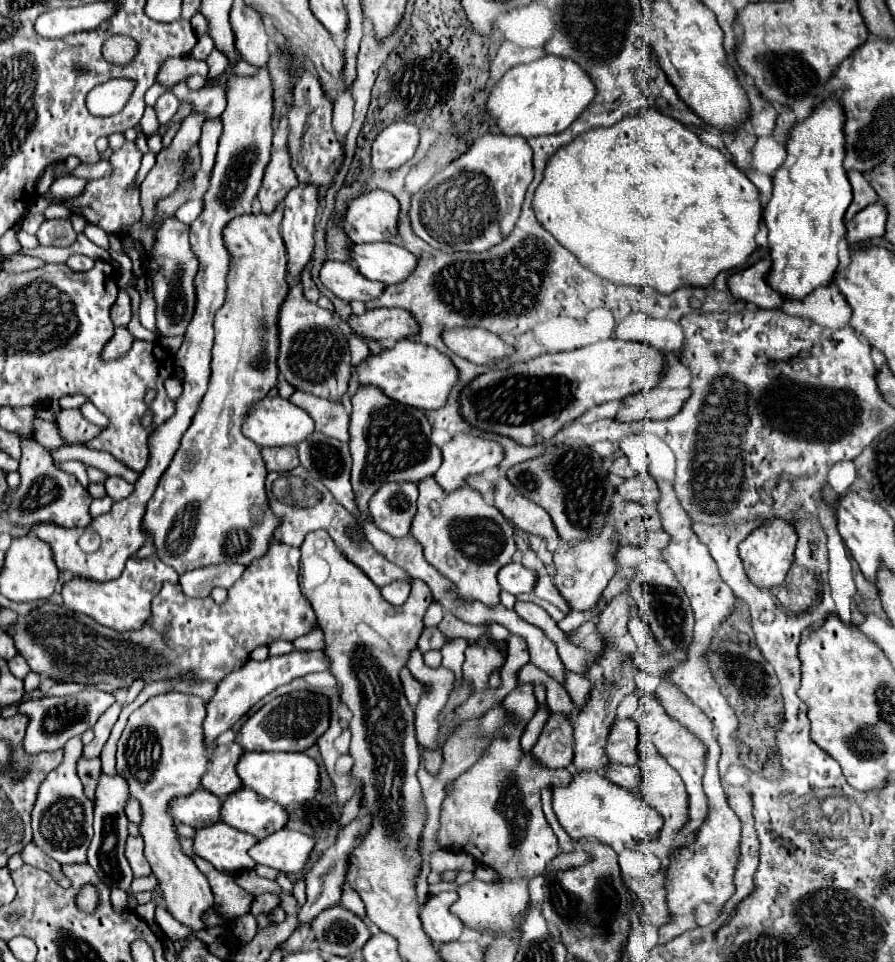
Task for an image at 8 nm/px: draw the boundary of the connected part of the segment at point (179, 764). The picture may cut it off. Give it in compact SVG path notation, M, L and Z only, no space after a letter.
M176 690L150 698L130 716L116 750L116 772L128 780L130 794L142 808L140 834L144 838L144 856L160 882L168 912L192 930L204 928L200 918L214 906L214 896L206 876L196 868L194 860L184 854L168 804L178 796L188 796L198 790L200 778L206 772L208 758L202 734L204 704L200 696Z

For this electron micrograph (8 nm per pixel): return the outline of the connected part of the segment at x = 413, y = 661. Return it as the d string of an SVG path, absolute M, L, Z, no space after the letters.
M418 648L410 652L406 666L408 666L408 670L412 672L412 676L424 686L424 692L422 692L422 696L420 696L420 702L418 702L418 706L416 706L416 710L414 710L414 716L416 716L416 722L414 722L414 724L416 724L418 744L426 748L426 750L424 750L424 766L426 766L426 770L428 770L430 774L436 774L436 772L440 770L440 764L442 764L442 750L438 748L438 726L440 726L440 724L438 724L436 718L438 718L442 706L446 704L448 694L452 692L452 686L454 686L456 676L454 676L452 670L448 670L448 668L444 668L444 666L438 666L438 668L426 666L422 654L418 652Z

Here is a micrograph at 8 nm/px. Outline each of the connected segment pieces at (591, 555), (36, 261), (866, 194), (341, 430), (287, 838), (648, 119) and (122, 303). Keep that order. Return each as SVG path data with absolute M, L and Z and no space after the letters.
M606 526L592 540L586 540L574 548L568 548L568 550L556 550L554 552L556 576L552 580L554 580L554 586L558 588L558 592L562 594L562 598L566 600L566 604L570 606L572 612L586 612L598 602L602 590L610 582L612 574L616 572L614 552L616 552L618 542L620 542L620 536L616 534L616 530L612 526Z
M14 254L4 262L4 270L12 270L12 272L22 272L22 270L36 270L42 268L46 262L42 258L32 258L32 256L20 256Z
M848 172L848 178L850 178L852 190L854 190L854 200L852 200L852 204L848 206L848 210L846 210L846 216L844 216L846 222L848 222L856 212L860 212L862 208L866 208L868 204L874 204L874 202L878 200L874 188L868 184L868 180L866 180L860 172Z
M296 390L288 400L292 404L304 408L314 418L318 432L324 432L326 436L348 442L348 438L350 438L350 434L348 434L350 414L346 412L344 406L334 404L330 400L324 400L324 398L318 398L318 396L310 396L310 394L300 392L300 390Z
M284 828L260 840L252 848L250 856L258 864L270 866L278 872L296 874L296 872L302 872L304 866L308 864L312 848L314 848L314 840L310 840L310 836Z
M644 108L636 116L622 118L618 124L610 128L596 128L580 138L576 138L572 144L566 144L560 148L548 162L544 180L536 188L532 208L536 212L538 222L552 232L552 236L572 254L576 254L578 262L588 266L596 276L602 276L604 280L610 280L614 284L626 284L626 286L650 286L658 290L660 294L670 294L684 284L688 286L700 286L700 288L710 288L714 278L730 268L736 268L740 264L746 264L748 258L754 254L758 248L754 236L758 234L760 220L762 220L762 206L760 206L760 192L758 188L748 180L748 176L738 170L728 156L724 156L718 148L712 148L704 144L696 132L686 128L682 122L676 122L674 118L658 112L656 108Z
M120 290L118 298L116 298L114 306L112 306L114 326L126 326L130 322L130 316L132 316L132 312L130 312L130 296L124 290Z

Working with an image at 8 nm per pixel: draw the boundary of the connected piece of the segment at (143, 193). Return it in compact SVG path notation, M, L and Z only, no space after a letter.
M190 114L190 116L182 122L178 134L172 138L172 144L156 154L156 164L154 164L154 168L148 172L146 180L144 180L142 186L140 186L140 206L142 206L142 220L140 220L140 222L142 222L144 226L150 226L150 224L156 220L156 202L158 202L160 198L166 198L168 194L172 194L172 192L176 190L178 182L182 180L182 176L184 176L184 166L188 164L188 152L190 152L190 148L200 140L202 124L204 124L204 116L200 116L200 114Z

